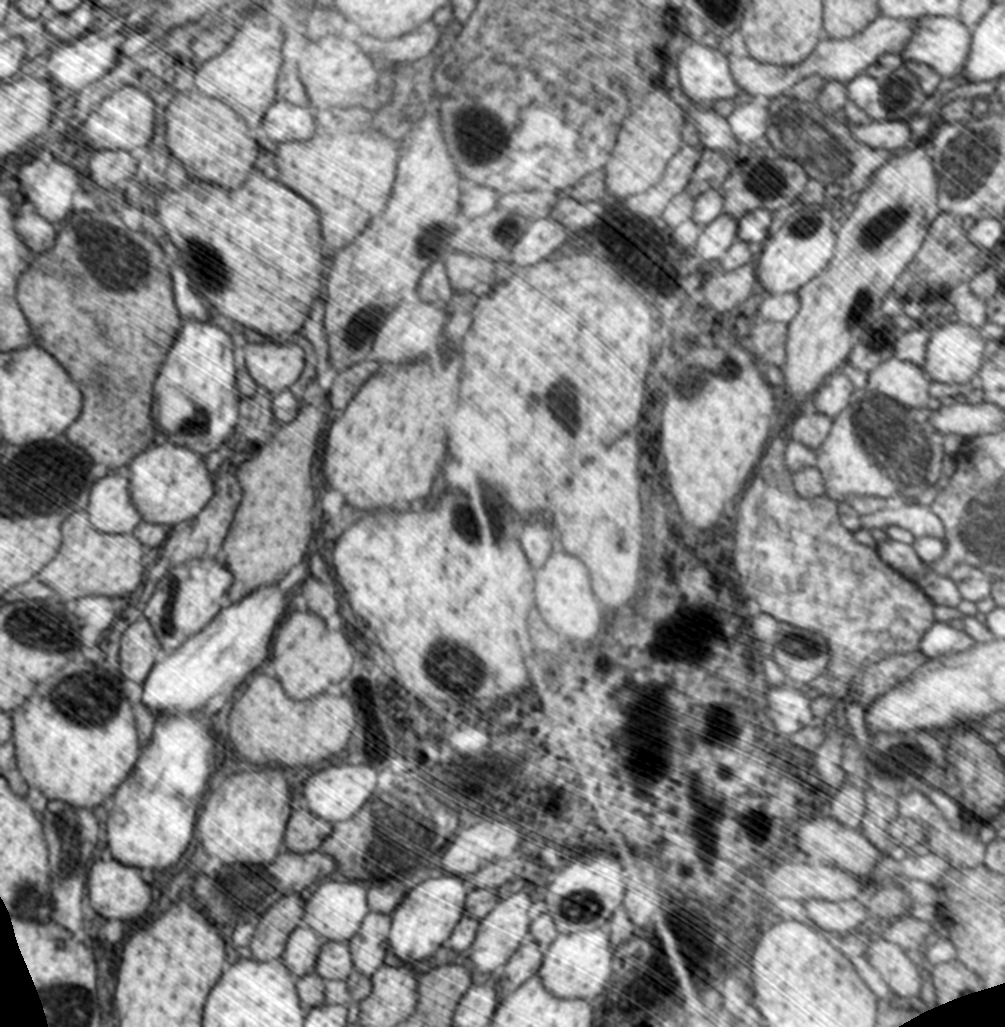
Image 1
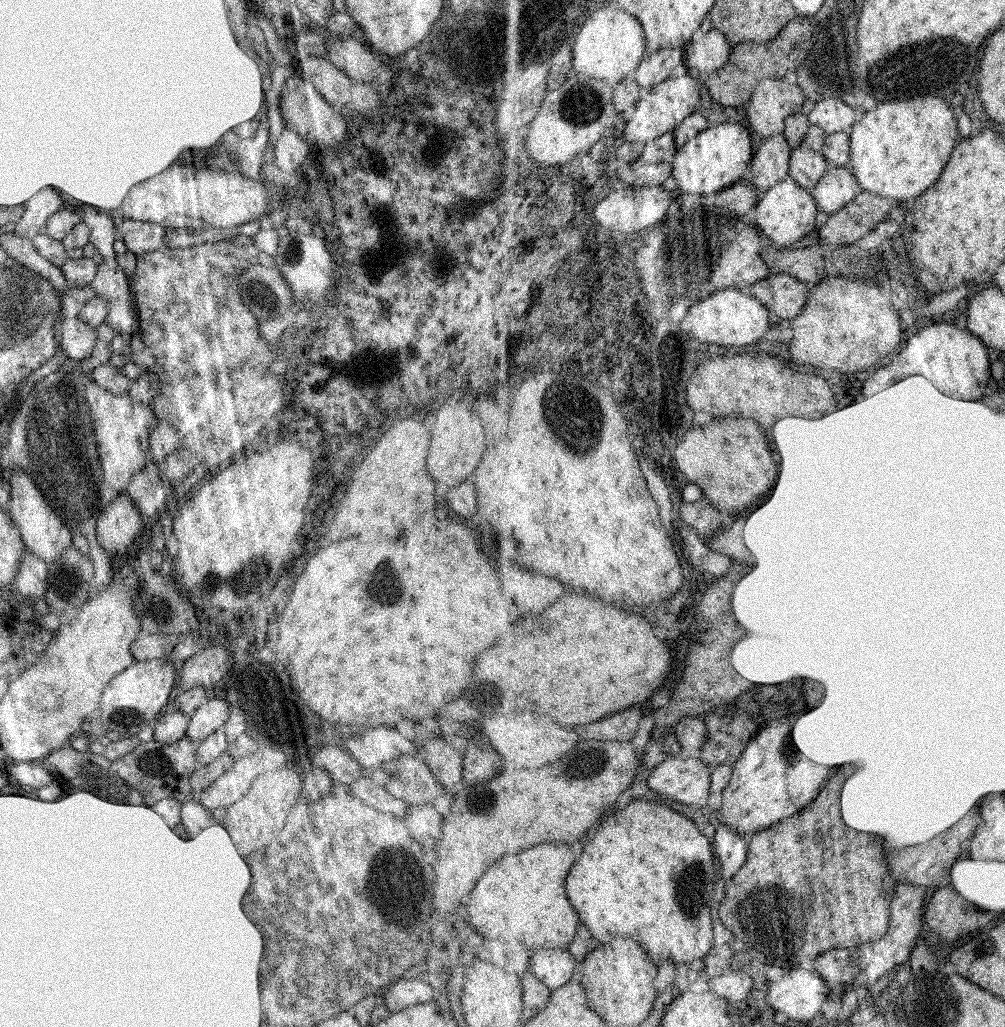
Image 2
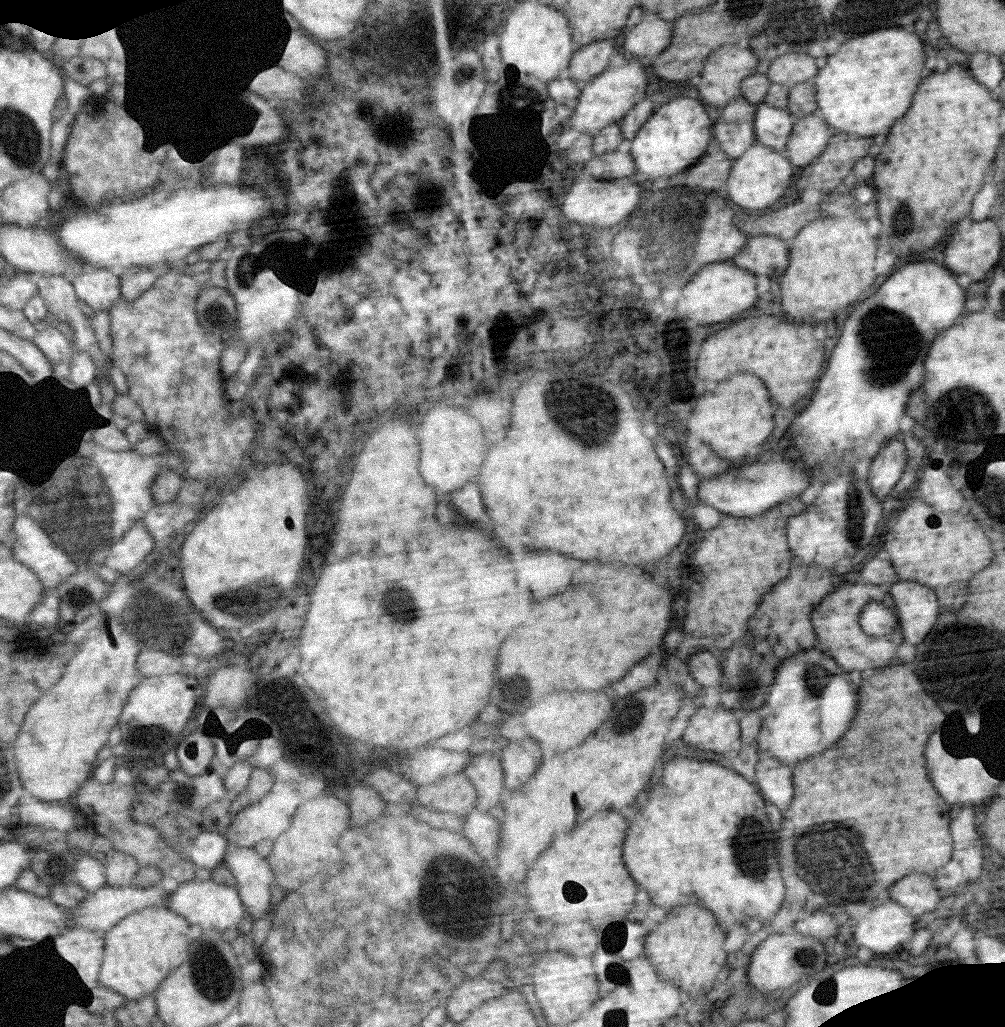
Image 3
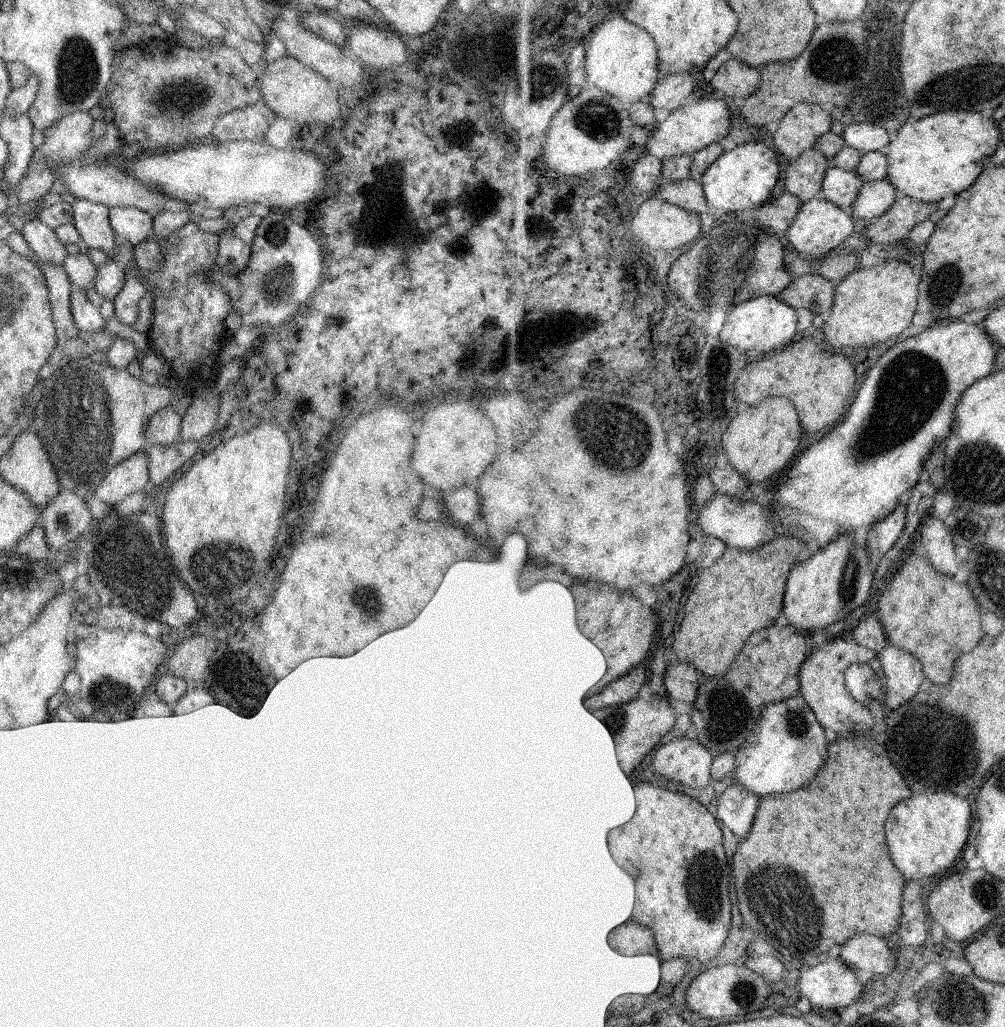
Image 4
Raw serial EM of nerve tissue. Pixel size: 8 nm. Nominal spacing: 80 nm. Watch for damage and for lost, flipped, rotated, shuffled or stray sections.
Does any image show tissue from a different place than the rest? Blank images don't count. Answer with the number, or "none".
none

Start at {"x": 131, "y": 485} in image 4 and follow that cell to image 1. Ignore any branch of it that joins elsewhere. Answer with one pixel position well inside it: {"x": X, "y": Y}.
{"x": 833, "y": 396}

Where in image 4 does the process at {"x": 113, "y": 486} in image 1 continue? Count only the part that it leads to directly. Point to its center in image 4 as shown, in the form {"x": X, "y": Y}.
{"x": 905, "y": 676}

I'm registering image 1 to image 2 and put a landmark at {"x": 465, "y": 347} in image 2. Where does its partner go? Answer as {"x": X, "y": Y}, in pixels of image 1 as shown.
{"x": 588, "y": 693}

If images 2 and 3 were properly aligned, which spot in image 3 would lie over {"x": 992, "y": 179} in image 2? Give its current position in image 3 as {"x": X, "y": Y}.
{"x": 958, "y": 104}

